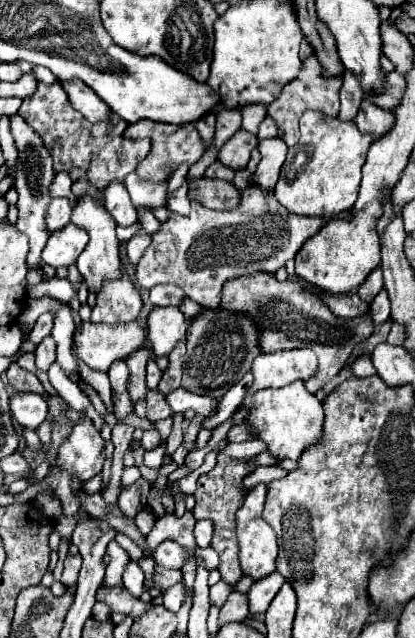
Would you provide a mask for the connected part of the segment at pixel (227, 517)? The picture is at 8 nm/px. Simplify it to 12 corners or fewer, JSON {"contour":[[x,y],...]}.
{"contour":[[218,455],[198,477],[194,519],[212,519],[222,581],[240,577],[234,513],[250,459]]}

